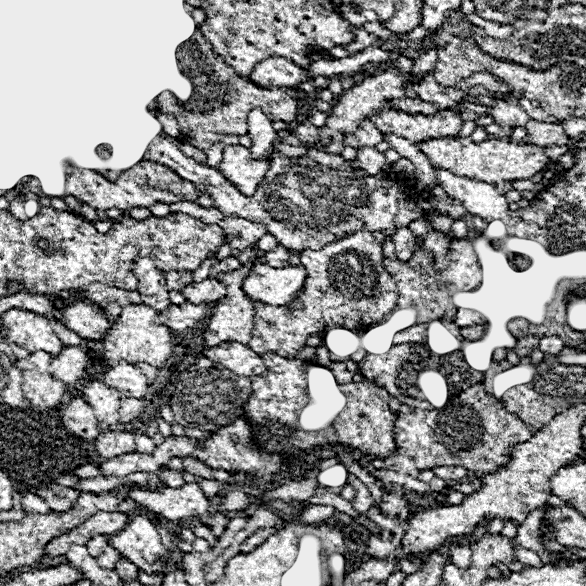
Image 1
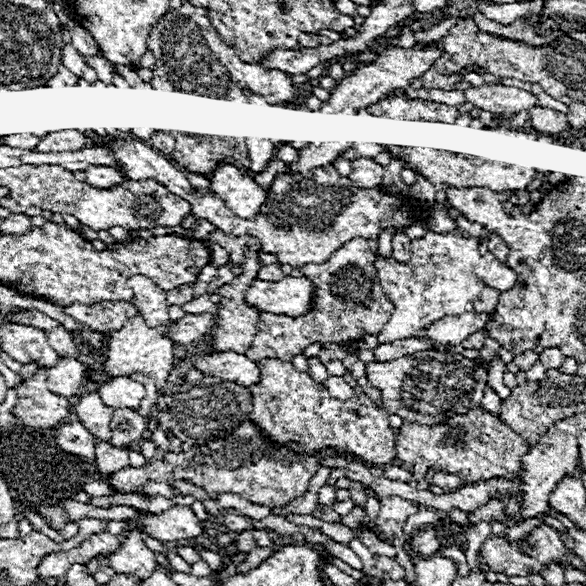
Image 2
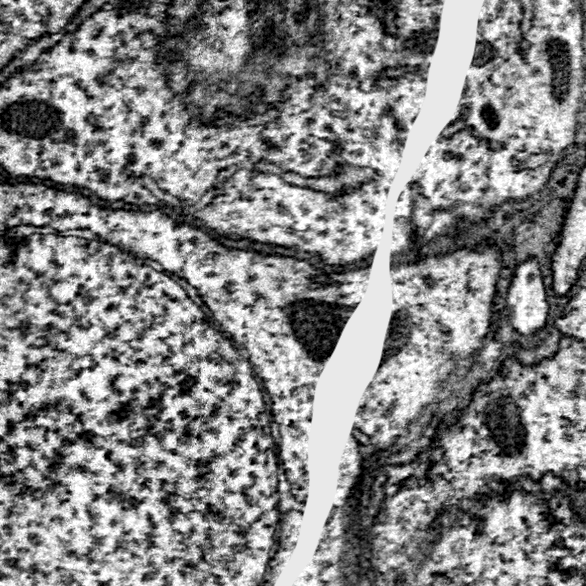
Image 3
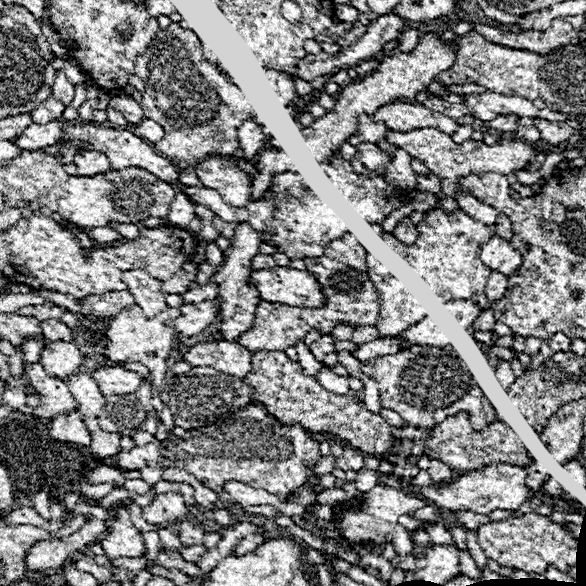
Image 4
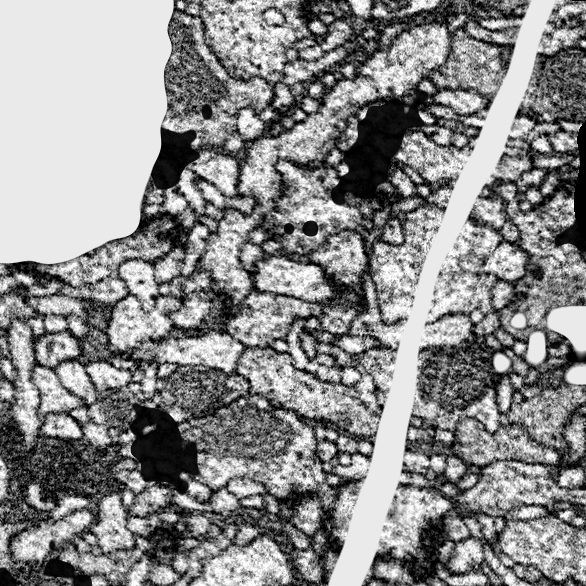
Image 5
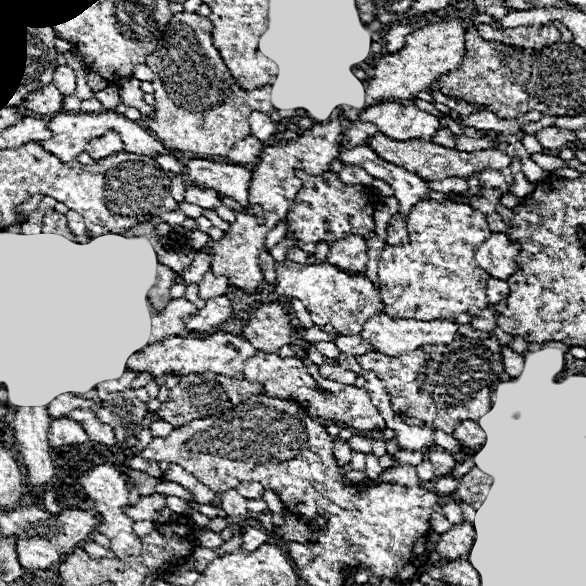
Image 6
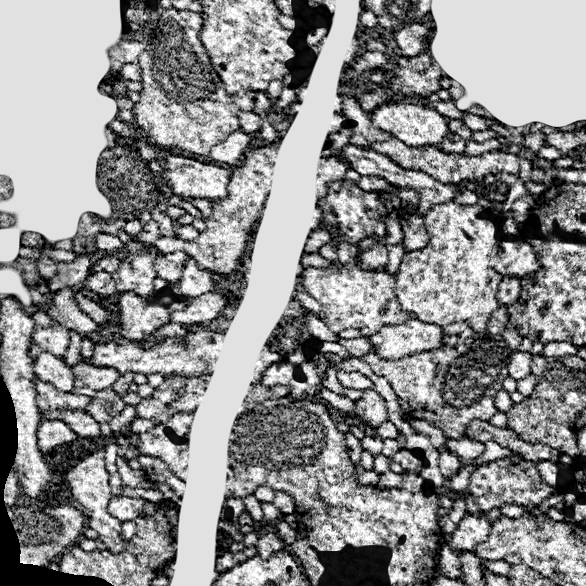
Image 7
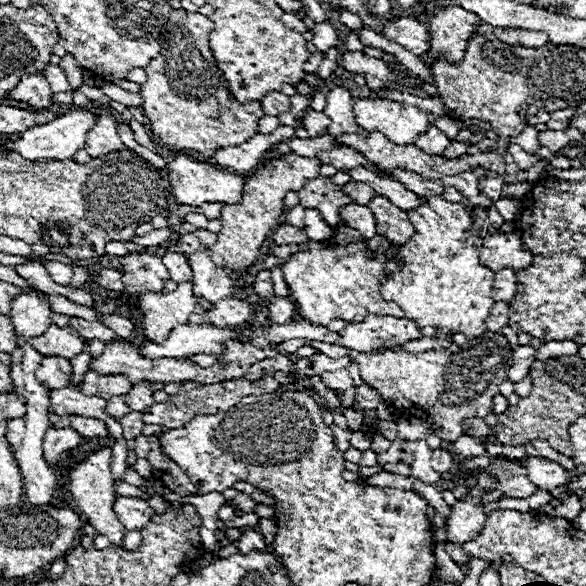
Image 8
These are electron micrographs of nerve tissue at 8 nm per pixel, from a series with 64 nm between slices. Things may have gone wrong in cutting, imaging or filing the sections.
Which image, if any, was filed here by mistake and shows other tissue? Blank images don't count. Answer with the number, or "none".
3

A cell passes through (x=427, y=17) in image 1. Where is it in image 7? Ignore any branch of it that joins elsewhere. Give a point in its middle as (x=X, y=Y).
(x=398, y=3)

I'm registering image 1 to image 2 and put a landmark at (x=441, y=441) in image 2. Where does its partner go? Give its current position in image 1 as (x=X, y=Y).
(x=442, y=429)

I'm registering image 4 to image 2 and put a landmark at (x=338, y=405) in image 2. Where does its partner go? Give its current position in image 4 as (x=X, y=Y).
(x=334, y=398)

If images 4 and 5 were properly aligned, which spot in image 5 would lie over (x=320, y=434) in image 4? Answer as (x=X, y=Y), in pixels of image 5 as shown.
(x=314, y=425)

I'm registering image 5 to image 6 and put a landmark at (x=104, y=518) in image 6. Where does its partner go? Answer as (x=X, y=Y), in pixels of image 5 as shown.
(x=92, y=514)

